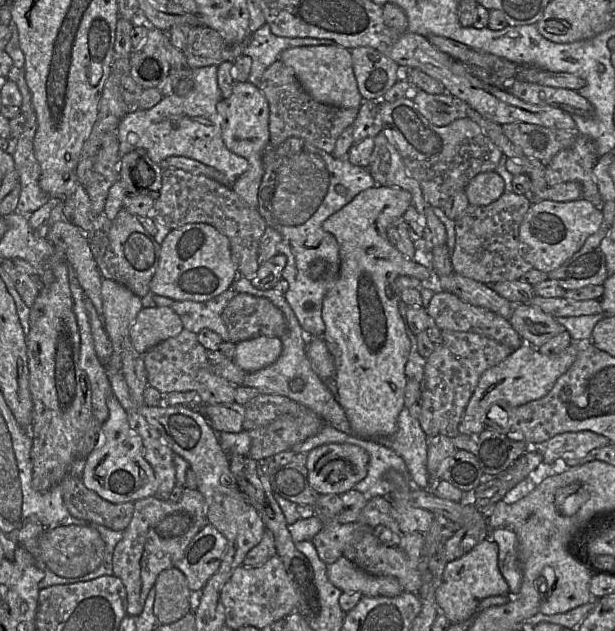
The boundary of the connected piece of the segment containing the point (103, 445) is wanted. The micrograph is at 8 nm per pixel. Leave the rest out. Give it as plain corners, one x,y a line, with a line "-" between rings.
110,394
106,399
108,418
103,422
95,447
86,458
82,472
84,485
103,499
122,503
155,496
158,483
152,466
144,457
141,436
131,429
127,411

